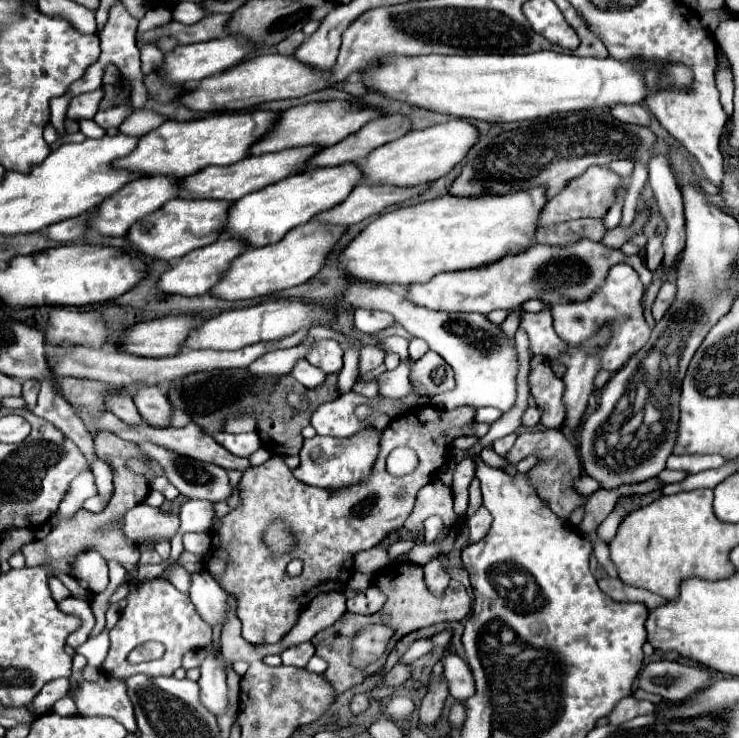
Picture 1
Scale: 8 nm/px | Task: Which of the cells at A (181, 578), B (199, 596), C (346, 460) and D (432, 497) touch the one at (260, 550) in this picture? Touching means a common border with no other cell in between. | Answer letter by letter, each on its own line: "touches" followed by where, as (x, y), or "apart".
A: apart
B: touches (220, 585)
C: touches (345, 487)
D: touches (415, 502)

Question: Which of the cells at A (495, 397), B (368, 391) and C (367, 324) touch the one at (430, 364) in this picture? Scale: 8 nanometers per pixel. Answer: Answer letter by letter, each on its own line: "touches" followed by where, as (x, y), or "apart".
A: touches (447, 366)
B: apart
C: apart

